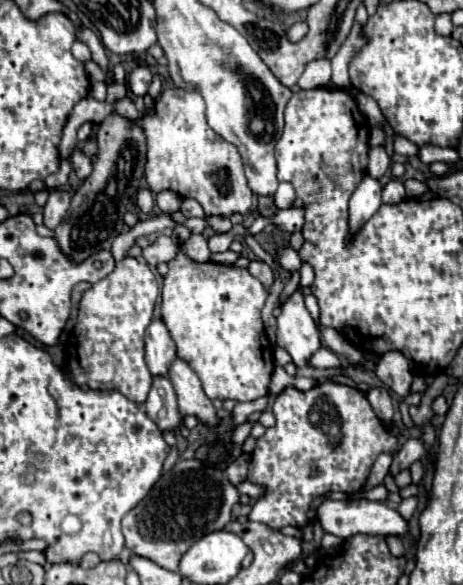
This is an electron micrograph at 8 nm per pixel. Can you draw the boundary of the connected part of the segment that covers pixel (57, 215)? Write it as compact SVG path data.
M52 190L50 198L48 198L46 206L44 206L44 226L56 228L62 222L64 214L66 214L66 210L70 206L70 202L72 202L72 192Z

